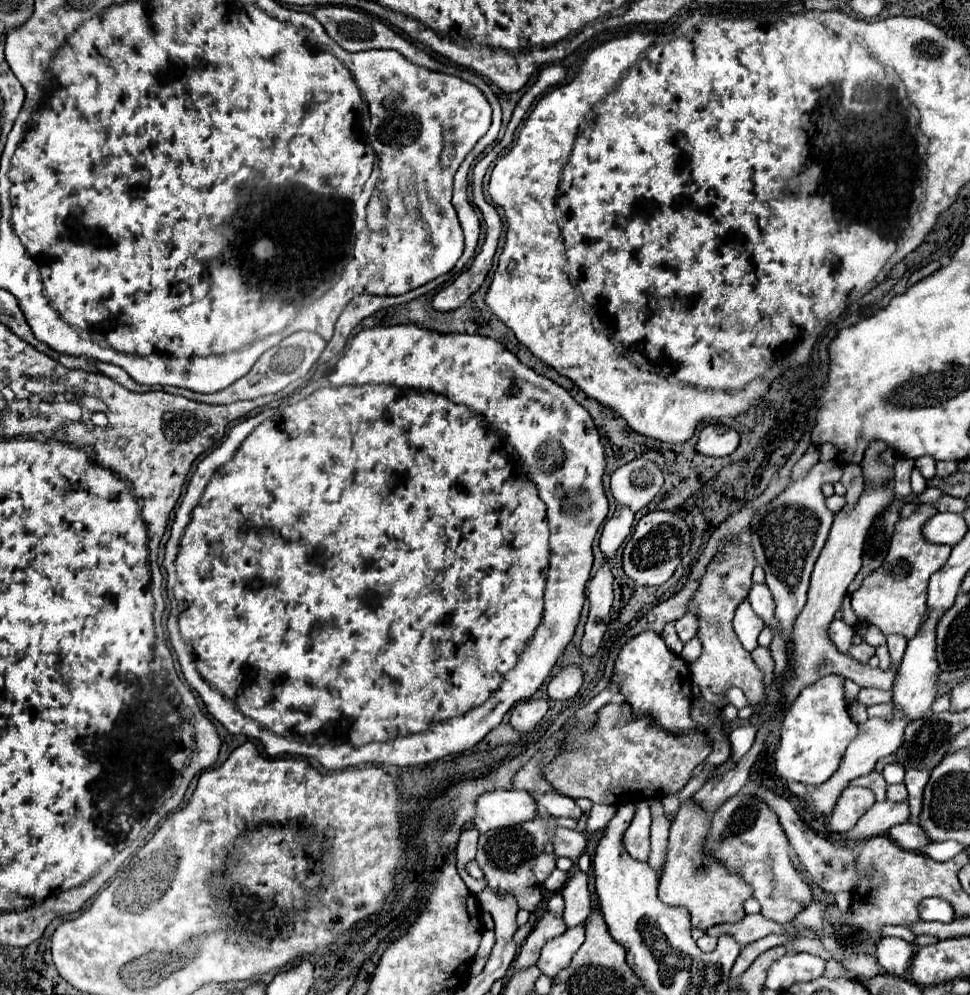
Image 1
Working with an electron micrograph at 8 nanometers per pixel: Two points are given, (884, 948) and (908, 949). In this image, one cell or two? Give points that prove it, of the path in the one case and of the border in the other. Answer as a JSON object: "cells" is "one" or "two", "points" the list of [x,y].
{"cells":"one","points":[[896,947]]}

